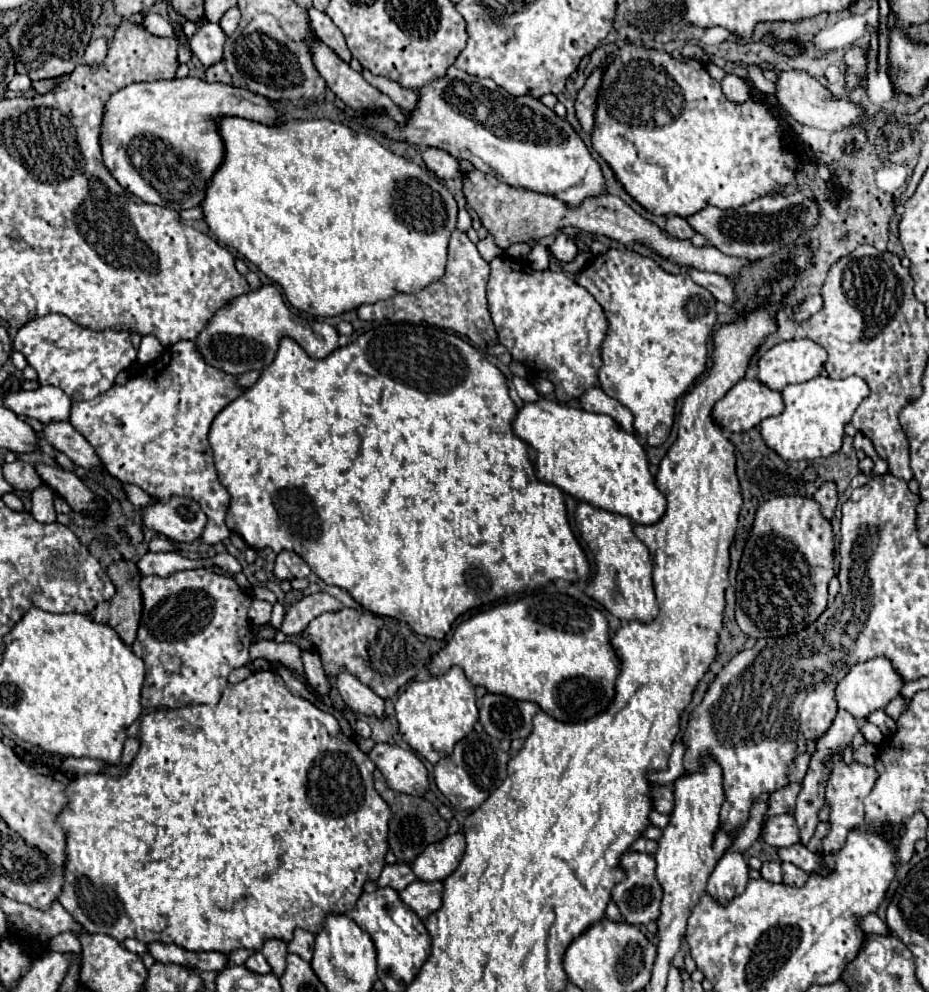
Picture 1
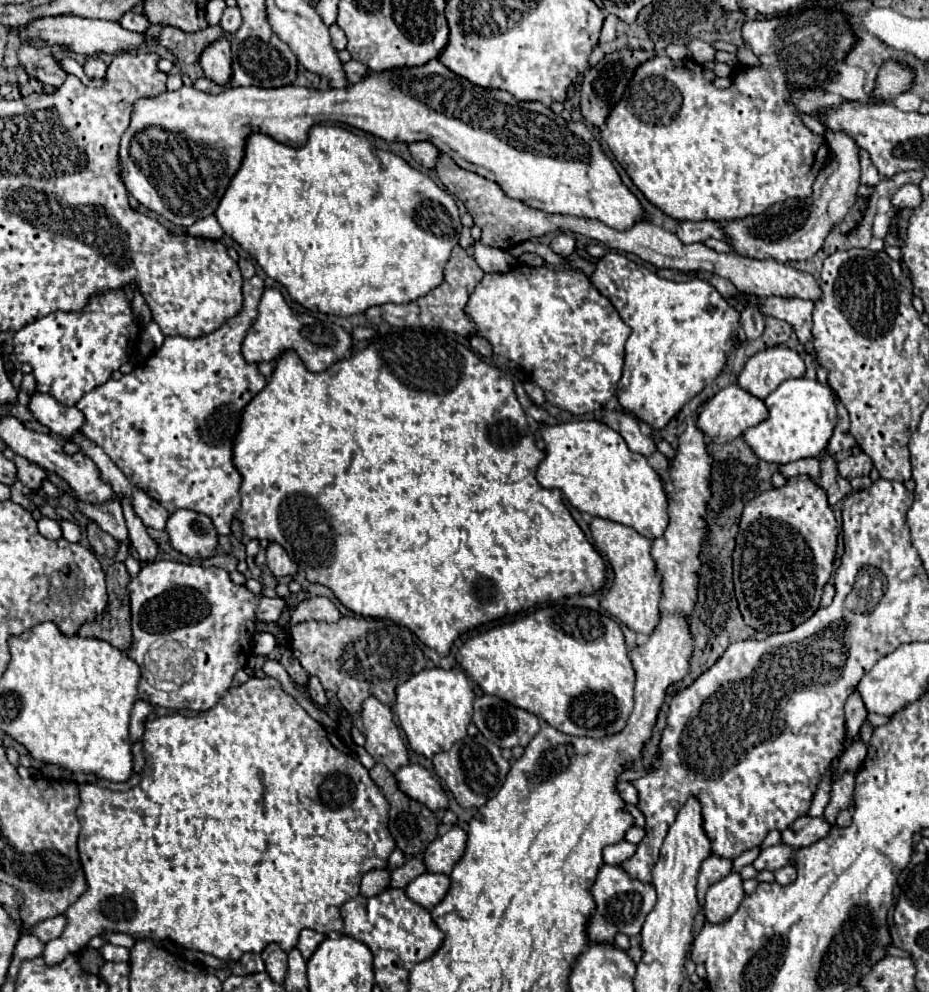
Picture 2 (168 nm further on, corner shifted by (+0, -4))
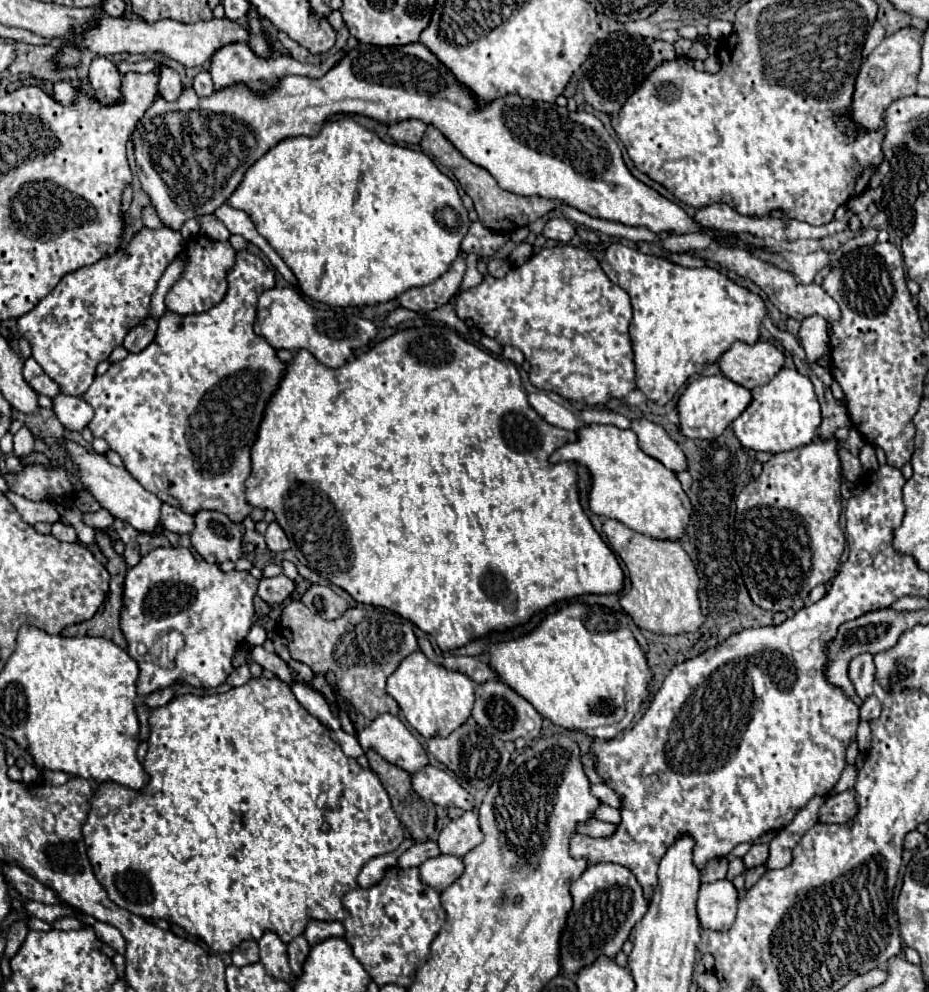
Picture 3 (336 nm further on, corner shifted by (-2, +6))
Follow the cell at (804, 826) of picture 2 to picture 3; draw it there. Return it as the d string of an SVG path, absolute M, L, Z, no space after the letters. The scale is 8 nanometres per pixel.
M847 789L831 799L827 799L819 811L819 821L823 823L847 823L857 815L855 791Z

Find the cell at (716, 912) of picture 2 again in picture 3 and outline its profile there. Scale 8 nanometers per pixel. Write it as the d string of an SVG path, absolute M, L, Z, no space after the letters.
M731 881L703 883L697 899L697 917L703 929L729 931L737 913L737 891Z

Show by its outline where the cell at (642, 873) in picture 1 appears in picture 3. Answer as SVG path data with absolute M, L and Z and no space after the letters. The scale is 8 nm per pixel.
M615 863L589 865L585 873L571 885L569 893L573 907L559 943L559 963L565 973L579 973L601 955L613 959L649 905L635 875L627 867Z

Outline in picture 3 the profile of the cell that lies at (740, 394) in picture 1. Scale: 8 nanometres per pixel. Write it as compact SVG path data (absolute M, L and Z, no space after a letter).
M723 375L713 377L699 377L697 381L689 383L685 393L677 401L679 411L679 433L687 439L715 439L719 437L743 409L751 403L751 391L727 381Z

